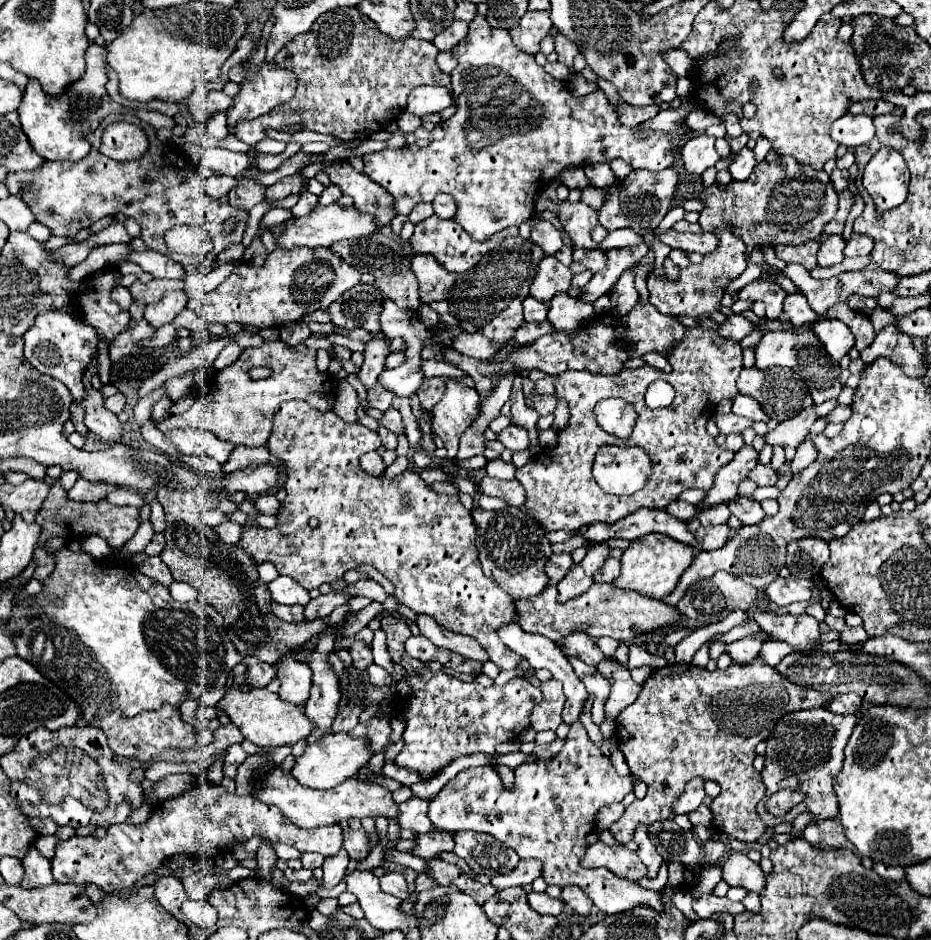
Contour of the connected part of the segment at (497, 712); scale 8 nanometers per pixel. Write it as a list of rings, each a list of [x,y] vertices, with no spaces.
[[[388,614],[382,616],[380,622],[386,632],[390,658],[400,662],[404,670],[416,672],[416,676],[404,676],[406,684],[412,688],[410,696],[396,700],[396,714],[406,722],[402,734],[404,748],[394,758],[396,766],[406,766],[420,774],[432,774],[452,760],[472,752],[486,752],[492,756],[496,744],[518,738],[530,726],[532,708],[542,698],[540,688],[534,688],[520,677],[509,680],[504,686],[484,688],[478,682],[464,684],[444,672],[432,672],[424,662],[406,656],[404,640],[410,638],[410,628],[402,618]]]

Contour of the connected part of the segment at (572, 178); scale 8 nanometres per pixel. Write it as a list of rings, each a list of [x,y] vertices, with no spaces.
[[[566,168],[566,170],[558,176],[558,180],[560,180],[562,184],[566,184],[570,190],[574,190],[574,188],[582,190],[582,188],[590,186],[590,182],[588,182],[588,178],[584,176],[584,170],[582,170],[582,168]]]

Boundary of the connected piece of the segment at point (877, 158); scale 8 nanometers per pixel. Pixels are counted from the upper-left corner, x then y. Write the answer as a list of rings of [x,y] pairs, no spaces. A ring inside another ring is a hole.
[[[880,148],[866,164],[862,184],[874,200],[876,214],[882,216],[908,198],[910,170],[894,148]]]

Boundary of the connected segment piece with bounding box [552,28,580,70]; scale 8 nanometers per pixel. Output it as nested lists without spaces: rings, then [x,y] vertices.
[[[556,28],[552,30],[552,34],[554,34],[554,38],[556,38],[556,52],[558,52],[558,62],[562,62],[564,66],[568,66],[570,70],[572,70],[572,64],[574,64],[574,58],[578,56],[578,46],[572,42],[572,40],[568,40],[566,36],[562,36]]]

